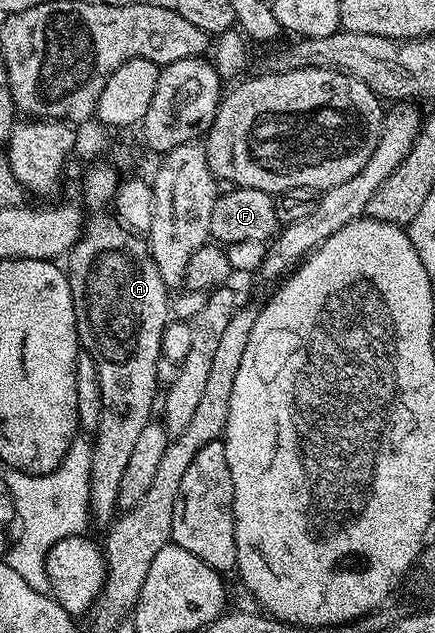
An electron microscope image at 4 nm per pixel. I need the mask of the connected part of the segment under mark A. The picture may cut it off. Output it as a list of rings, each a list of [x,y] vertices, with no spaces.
[[[89,214],[83,235],[66,256],[66,274],[76,314],[76,336],[80,339],[81,348],[98,369],[98,381],[102,389],[104,411],[98,417],[92,443],[88,509],[91,522],[103,525],[111,524],[117,514],[118,485],[122,482],[122,473],[126,473],[126,465],[130,462],[138,436],[153,418],[152,402],[158,399],[156,374],[160,371],[160,346],[164,343],[164,326],[170,320],[170,289],[162,281],[158,265],[154,265],[147,242],[137,232],[120,226],[119,219],[108,215]]]

